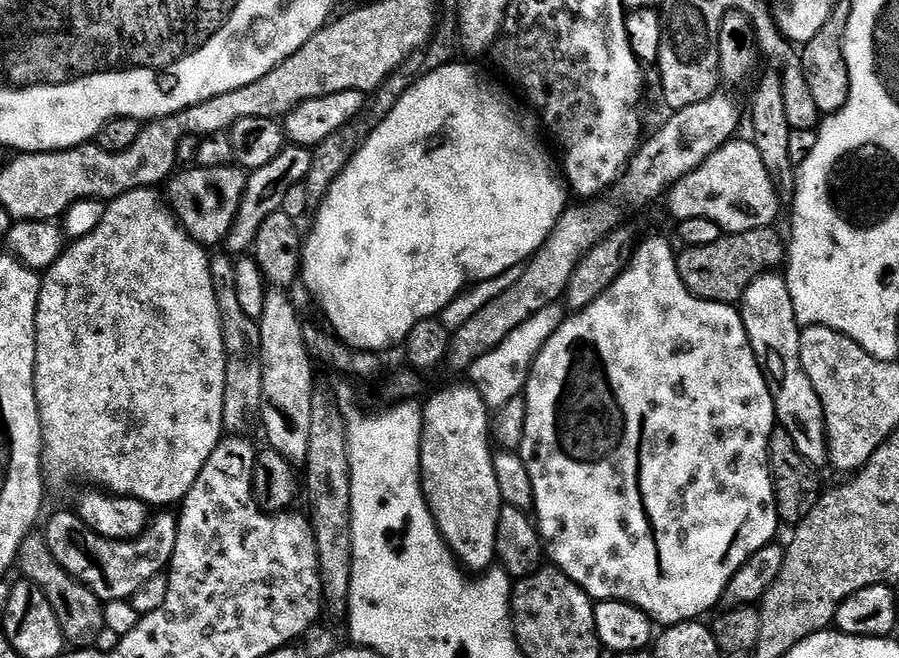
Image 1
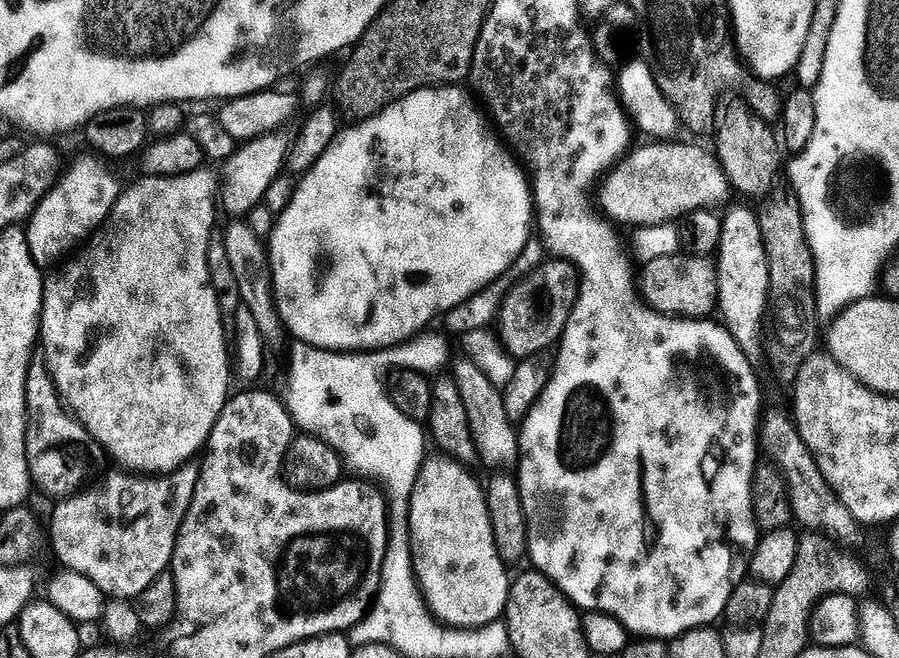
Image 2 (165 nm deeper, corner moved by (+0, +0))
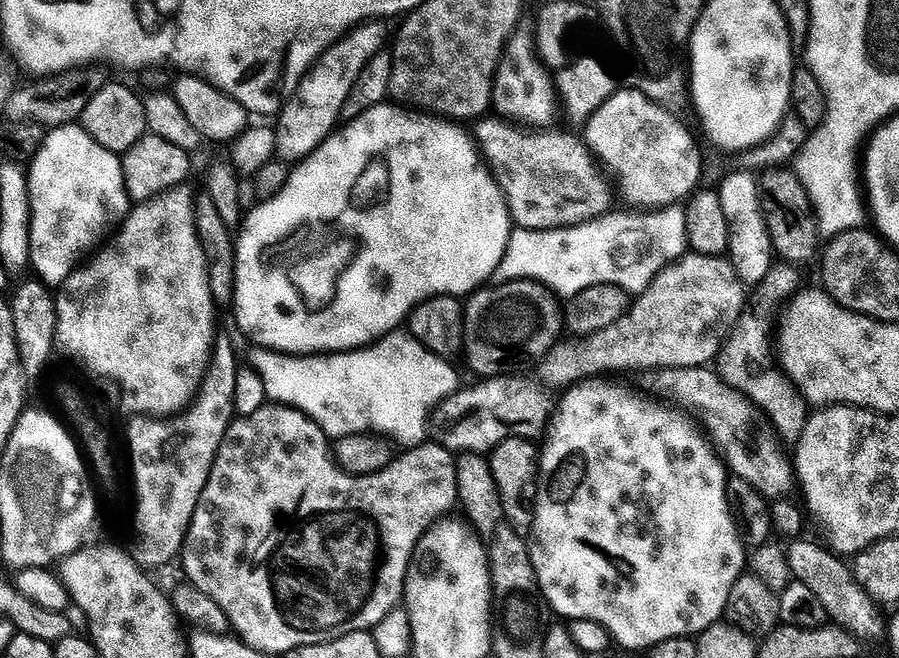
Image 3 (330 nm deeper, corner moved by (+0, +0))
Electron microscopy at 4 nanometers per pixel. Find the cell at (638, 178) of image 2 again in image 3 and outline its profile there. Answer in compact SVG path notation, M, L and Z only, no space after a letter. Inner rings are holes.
M494 118L488 119L481 119L475 125L477 128L474 136L483 159L492 169L496 183L504 191L504 201L508 203L508 213L512 216L515 227L529 228L532 231L573 228L588 220L599 220L613 207L612 184L604 177L605 169L601 167L592 149L581 137L579 140L568 132L556 132L557 130L548 130L541 134L525 134L507 123Z

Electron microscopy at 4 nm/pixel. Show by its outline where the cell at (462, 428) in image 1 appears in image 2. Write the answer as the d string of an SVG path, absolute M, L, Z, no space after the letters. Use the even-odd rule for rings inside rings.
M425 459L407 501L409 532L406 536L412 550L412 569L428 609L441 624L452 630L477 630L497 623L505 615L510 599L509 569L494 542L485 485L479 484L468 473L471 471L458 461L439 459Z

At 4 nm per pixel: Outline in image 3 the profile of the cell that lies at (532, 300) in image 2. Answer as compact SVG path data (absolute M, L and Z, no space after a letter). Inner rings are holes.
M514 280L500 287L485 287L471 293L463 305L463 343L466 352L468 348L468 364L480 378L500 376L500 364L543 360L565 328L561 297L537 280Z

